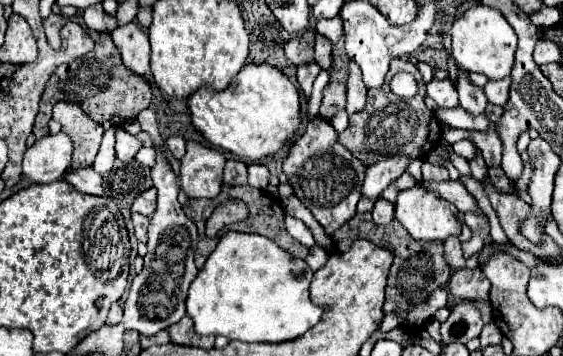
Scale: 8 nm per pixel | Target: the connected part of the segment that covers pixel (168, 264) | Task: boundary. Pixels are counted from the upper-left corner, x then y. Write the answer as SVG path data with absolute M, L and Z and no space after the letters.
M140 132L138 138L144 146L152 146L156 150L156 164L152 168L152 180L158 190L158 208L150 218L148 228L148 254L144 256L144 270L132 282L130 294L124 302L124 318L122 326L126 330L138 330L144 336L154 336L160 330L172 326L180 318L186 316L186 294L188 286L194 280L194 250L198 246L198 230L196 224L184 214L178 194L180 186L176 182L176 174L170 166L166 152L154 146L148 132Z

